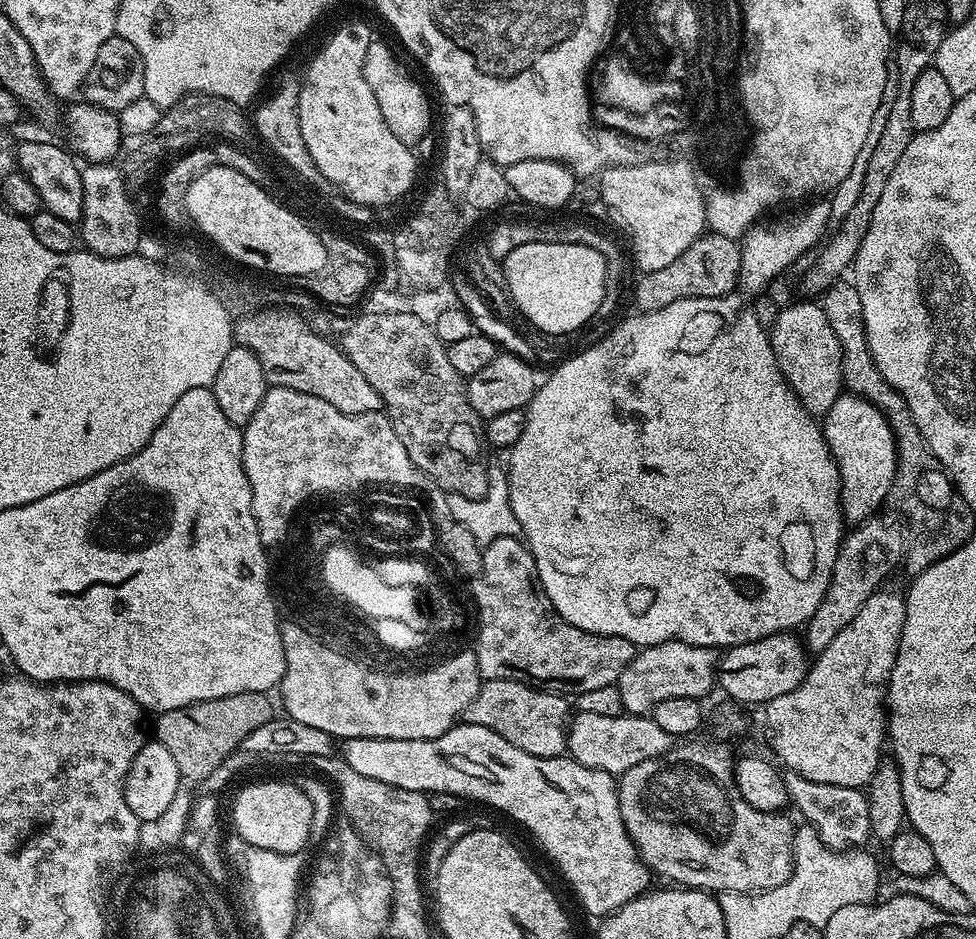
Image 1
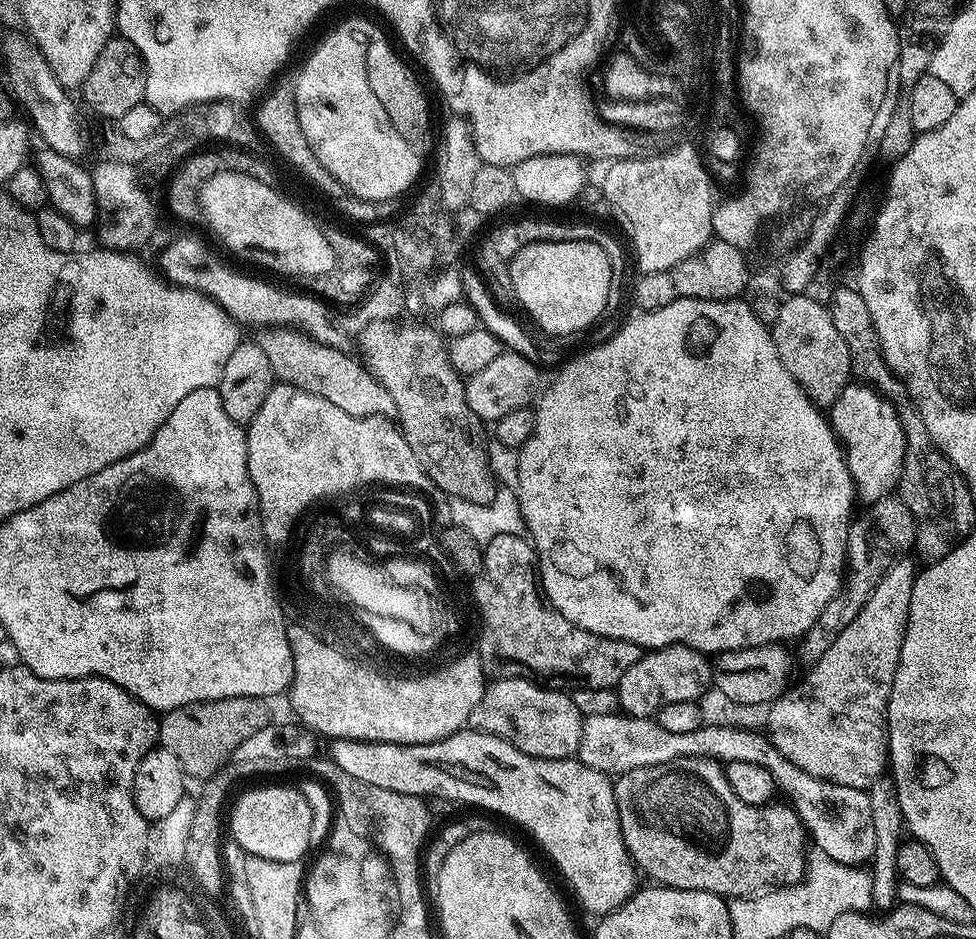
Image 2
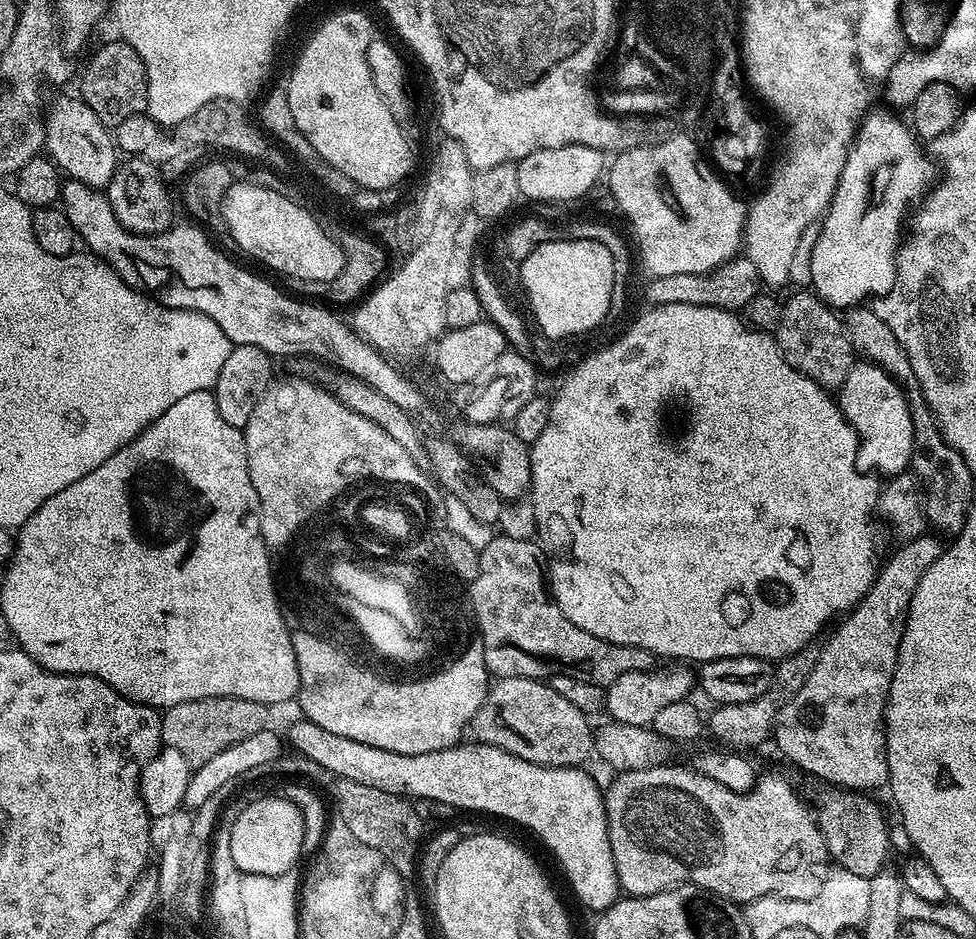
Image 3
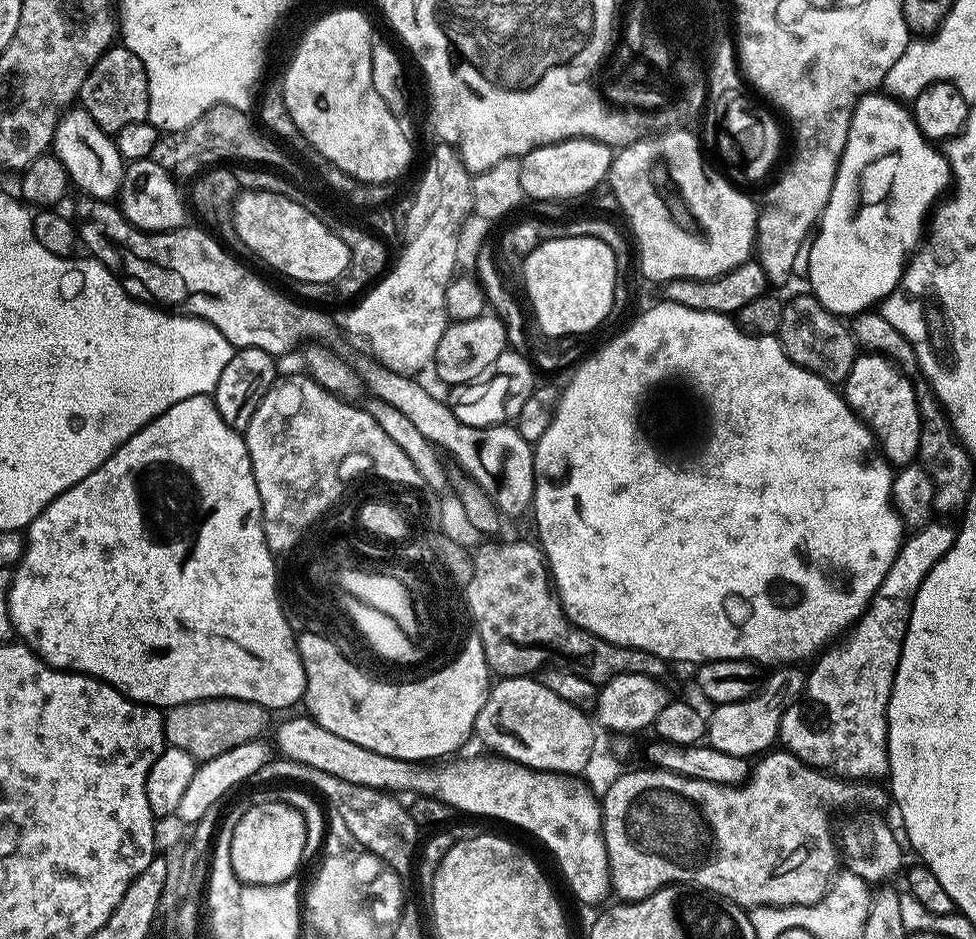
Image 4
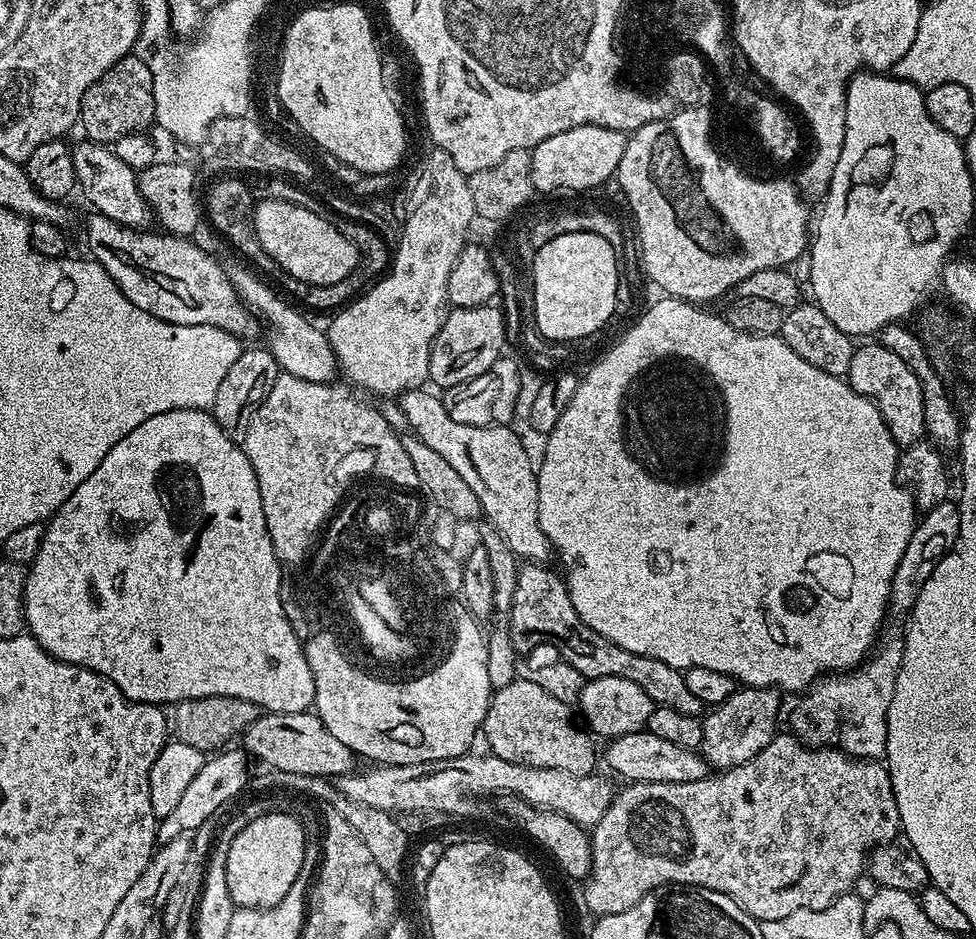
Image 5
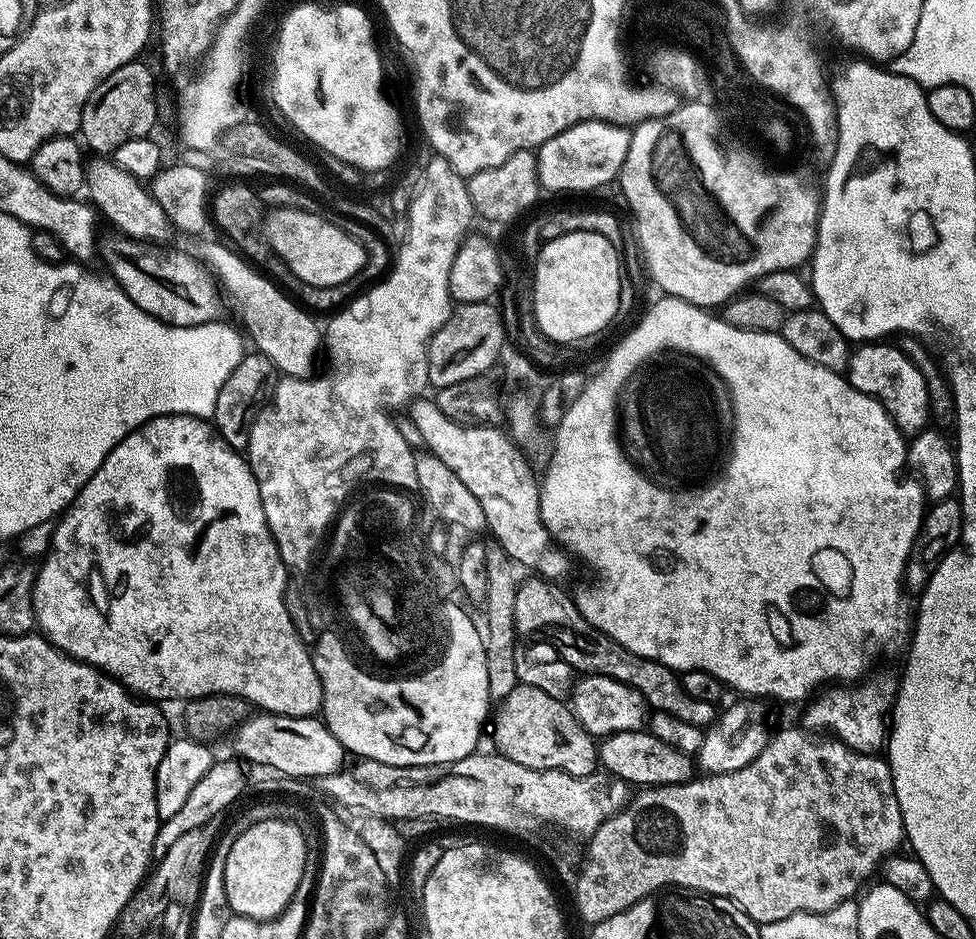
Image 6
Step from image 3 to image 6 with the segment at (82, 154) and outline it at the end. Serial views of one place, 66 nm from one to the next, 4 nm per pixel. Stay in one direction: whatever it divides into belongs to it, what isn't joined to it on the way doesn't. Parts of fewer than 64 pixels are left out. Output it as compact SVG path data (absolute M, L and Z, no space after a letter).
M108 160L96 166L89 165L85 171L85 189L93 207L103 217L105 215L109 222L121 231L119 232L121 235L141 242L151 242L157 246L167 245L168 239L174 235L166 210L158 206L151 191L135 176L122 170L113 161Z

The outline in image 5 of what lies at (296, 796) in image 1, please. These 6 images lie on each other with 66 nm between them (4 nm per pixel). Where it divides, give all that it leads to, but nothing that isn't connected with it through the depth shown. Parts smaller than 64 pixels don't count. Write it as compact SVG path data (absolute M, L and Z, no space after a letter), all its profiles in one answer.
M268 813L262 814L260 818L255 818L230 844L229 856L226 858L226 884L229 886L230 898L236 906L240 908L272 908L278 902L282 902L282 898L286 898L286 894L290 890L290 886L294 886L296 880L301 879L300 871L304 868L304 828L293 817L293 813Z

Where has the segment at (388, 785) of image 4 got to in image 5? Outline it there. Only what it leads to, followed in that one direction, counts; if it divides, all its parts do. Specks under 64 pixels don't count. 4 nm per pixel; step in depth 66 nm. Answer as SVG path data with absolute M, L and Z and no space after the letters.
M312 710L262 714L245 730L242 743L243 751L249 757L257 756L277 772L339 778L348 775L354 768L354 754L342 746L342 742L338 742L330 730L326 730L320 717Z

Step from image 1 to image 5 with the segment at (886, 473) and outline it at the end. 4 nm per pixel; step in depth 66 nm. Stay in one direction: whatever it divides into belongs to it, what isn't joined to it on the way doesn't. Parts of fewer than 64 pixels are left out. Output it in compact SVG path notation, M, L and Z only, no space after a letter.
M864 342L853 351L850 358L850 370L847 374L848 385L855 392L872 400L874 406L882 414L890 434L901 449L925 439L924 403L922 402L922 386L918 386L918 378L914 378L914 370L894 354L894 350L886 350L879 342Z

